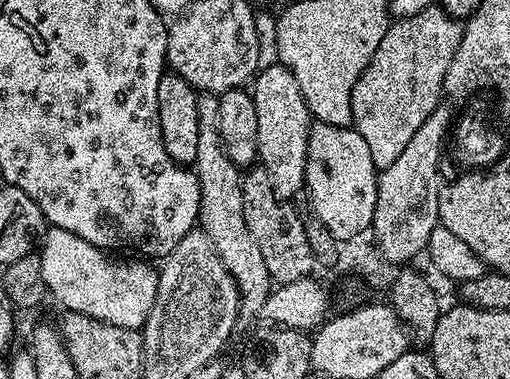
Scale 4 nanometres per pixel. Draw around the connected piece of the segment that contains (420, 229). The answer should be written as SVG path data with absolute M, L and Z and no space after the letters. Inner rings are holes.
M441 103L436 106L435 111L426 119L426 123L422 123L422 127L418 127L418 131L414 131L414 135L410 138L410 143L406 143L406 148L403 149L402 155L398 155L398 159L394 159L394 163L390 163L390 167L379 170L376 186L378 187L378 199L374 207L374 219L372 220L371 232L375 237L377 247L380 253L388 263L394 261L404 261L400 263L408 263L411 257L416 257L419 253L423 254L428 248L428 240L432 234L432 226L440 224L440 191L442 188L442 180L440 181L440 156L444 153L444 136L446 138L450 133L450 126L453 124L454 116L446 107L447 104Z

